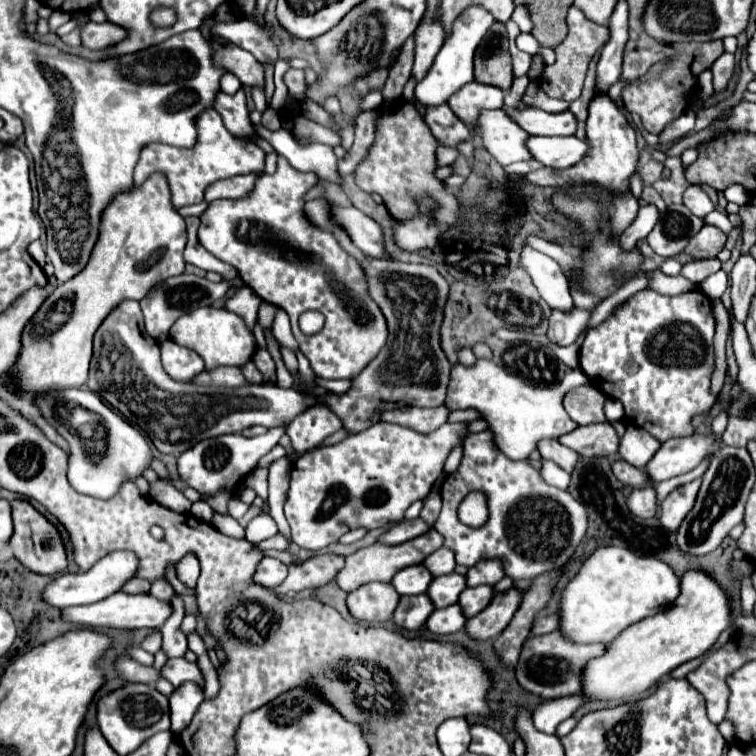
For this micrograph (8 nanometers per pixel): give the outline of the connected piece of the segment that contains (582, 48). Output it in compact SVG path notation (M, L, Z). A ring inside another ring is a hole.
M572 6L568 10L568 36L562 44L558 44L554 48L556 62L552 66L544 66L544 72L540 76L542 90L548 96L558 98L558 100L566 100L566 102L574 102L576 98L580 98L584 76L586 76L586 70L588 70L588 62L596 54L596 50L608 42L608 38L610 38L610 30L606 26L594 24L592 20L588 20L582 14L582 10Z

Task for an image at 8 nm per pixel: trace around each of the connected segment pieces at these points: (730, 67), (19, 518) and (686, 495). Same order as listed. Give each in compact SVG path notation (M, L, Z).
M724 52L711 66L713 74L713 89L715 92L725 90L735 73L734 55Z
M20 498L20 500L12 502L12 520L14 520L14 534L10 538L10 546L14 550L14 556L24 566L28 566L32 572L50 574L50 576L66 570L68 560L66 560L66 552L62 548L58 530L40 512L36 512L28 500Z
M694 480L690 484L678 486L666 496L666 500L662 502L662 514L660 514L660 526L664 530L670 530L670 532L678 530L680 522L686 518L686 514L694 506L698 488L700 488L700 480Z

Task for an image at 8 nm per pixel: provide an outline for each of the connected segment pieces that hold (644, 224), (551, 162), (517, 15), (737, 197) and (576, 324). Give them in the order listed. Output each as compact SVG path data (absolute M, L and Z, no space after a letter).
M654 204L642 206L640 212L638 212L638 216L636 216L636 220L634 220L634 222L624 230L624 234L620 236L620 246L622 246L622 250L624 250L624 252L634 250L634 248L636 248L636 242L638 242L638 240L644 240L644 238L650 234L650 230L654 228L656 220L658 220L658 208L656 208Z
M530 136L526 148L534 160L550 168L568 168L584 158L588 146L574 136Z
M523 6L515 7L512 19L519 26L521 32L530 33L533 29L533 23L528 10Z
M738 184L726 188L726 190L724 190L724 198L726 198L728 202L736 202L738 206L744 206L744 204L750 202L750 194L748 194L742 186L738 186Z
M576 308L572 314L560 314L554 310L550 318L550 328L548 328L550 342L558 346L574 344L578 334L586 328L588 320L590 320L590 314L580 308Z

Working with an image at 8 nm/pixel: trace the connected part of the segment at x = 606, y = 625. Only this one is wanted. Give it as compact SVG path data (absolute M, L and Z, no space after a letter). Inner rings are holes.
M602 546L598 548L588 560L584 560L580 572L576 578L568 582L568 586L562 592L560 602L560 632L568 634L574 642L612 642L620 636L622 630L628 626L654 616L658 610L664 610L672 606L672 602L680 594L680 578L674 574L674 570L660 562L653 555L632 554L630 550L616 548L616 546Z

